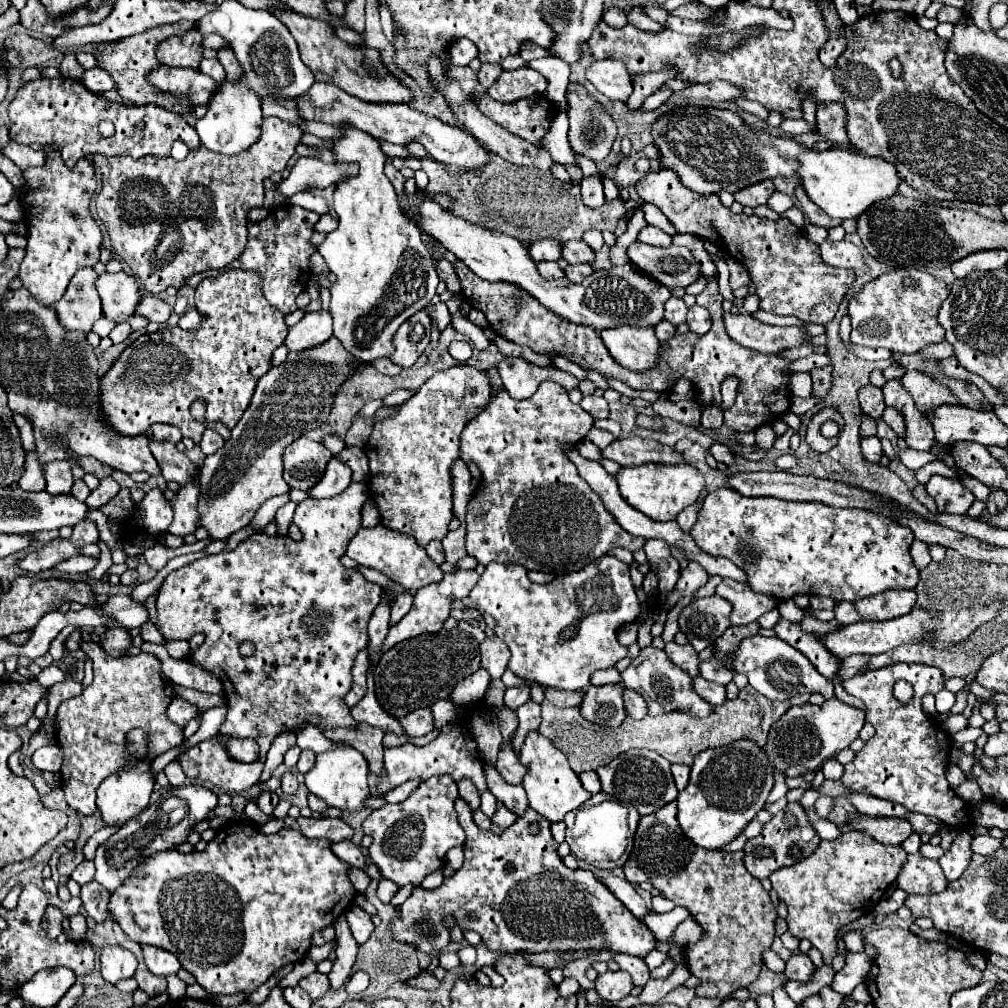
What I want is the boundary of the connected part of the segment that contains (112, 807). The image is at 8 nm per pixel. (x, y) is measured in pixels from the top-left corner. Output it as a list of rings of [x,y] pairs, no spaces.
[[[150,761],[136,763],[134,767],[104,779],[96,797],[104,825],[124,825],[128,819],[140,815],[150,803],[152,787]]]

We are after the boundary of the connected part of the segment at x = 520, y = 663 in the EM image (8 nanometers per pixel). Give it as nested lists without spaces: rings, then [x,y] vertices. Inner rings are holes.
[[[610,555],[596,559],[582,571],[556,577],[548,585],[532,583],[524,567],[494,561],[486,565],[486,571],[480,575],[480,581],[474,585],[468,597],[472,603],[476,603],[476,607],[490,613],[498,621],[494,633],[512,651],[508,669],[526,681],[540,683],[542,687],[556,687],[556,689],[584,689],[594,671],[614,667],[618,659],[626,657],[626,647],[618,643],[616,633],[622,625],[632,623],[638,617],[642,605],[634,595],[634,585],[630,581],[630,567]]]

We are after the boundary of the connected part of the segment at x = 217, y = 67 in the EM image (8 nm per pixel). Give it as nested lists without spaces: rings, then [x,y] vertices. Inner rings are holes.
[[[202,59],[202,61],[200,61],[200,71],[202,71],[204,75],[210,75],[214,81],[222,81],[222,79],[226,77],[222,65],[220,65],[216,59]]]

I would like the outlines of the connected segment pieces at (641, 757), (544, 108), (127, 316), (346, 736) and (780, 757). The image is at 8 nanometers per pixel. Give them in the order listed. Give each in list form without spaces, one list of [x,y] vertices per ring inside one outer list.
[[[630,749],[622,755],[618,755],[616,759],[612,759],[608,765],[598,767],[596,773],[600,777],[604,793],[612,795],[620,803],[636,807],[642,817],[658,811],[666,803],[674,801],[678,795],[676,783],[674,783],[672,773],[670,773],[670,761],[664,759],[662,755],[654,753],[654,751]]]
[[[472,93],[472,101],[488,119],[534,145],[540,145],[542,135],[550,129],[556,115],[554,105],[544,95],[502,103],[500,107],[487,93]]]
[[[120,271],[120,273],[102,273],[96,279],[96,289],[102,299],[102,311],[104,317],[124,323],[128,321],[132,329],[142,329],[148,325],[146,319],[134,317],[136,301],[140,301],[138,283],[132,275]]]
[[[358,723],[356,729],[336,729],[324,733],[332,741],[346,741],[354,749],[358,749],[368,761],[368,769],[372,775],[380,777],[384,771],[384,749],[382,749],[382,731],[376,727],[368,727],[366,723]]]
[[[838,699],[826,701],[824,705],[794,705],[778,719],[776,725],[770,727],[764,753],[776,773],[784,773],[786,777],[802,777],[808,771],[818,771],[824,761],[836,759],[836,755],[858,737],[862,725],[864,711]]]

